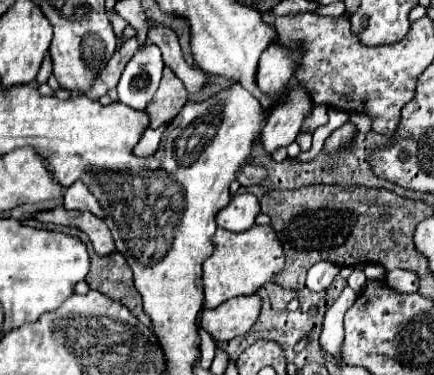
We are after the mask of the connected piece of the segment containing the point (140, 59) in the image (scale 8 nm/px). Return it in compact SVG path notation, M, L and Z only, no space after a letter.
M144 44L126 64L124 74L116 86L120 102L136 110L146 110L146 104L158 90L162 68L164 62L160 48L154 44Z

